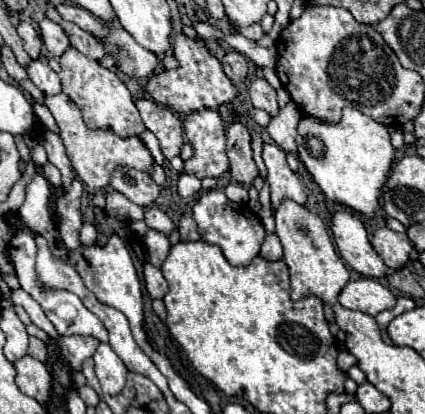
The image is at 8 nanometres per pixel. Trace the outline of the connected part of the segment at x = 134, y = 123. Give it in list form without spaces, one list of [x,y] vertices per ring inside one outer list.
[[[69,47],[61,57],[61,85],[63,93],[71,97],[71,101],[81,109],[83,121],[91,129],[111,129],[119,137],[131,137],[145,131],[145,125],[141,121],[141,115],[131,99],[131,93],[123,85],[123,81],[117,77],[115,71],[109,71],[101,67],[97,61],[87,59],[83,53],[79,53],[75,47]]]

